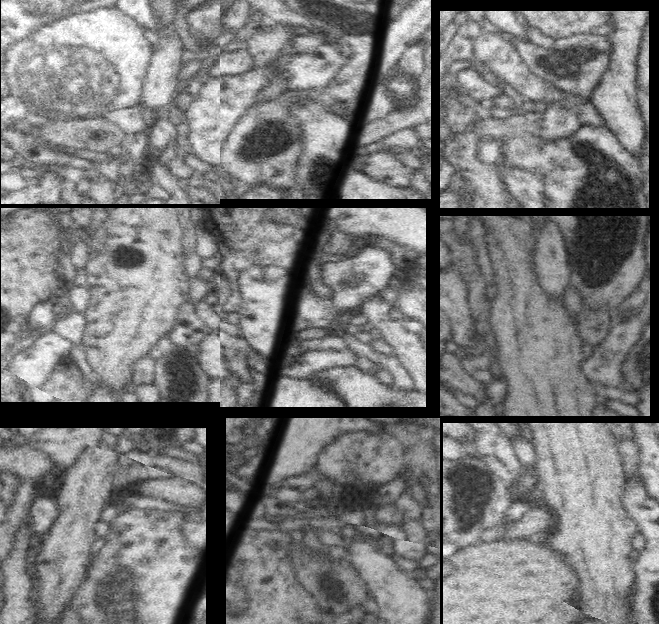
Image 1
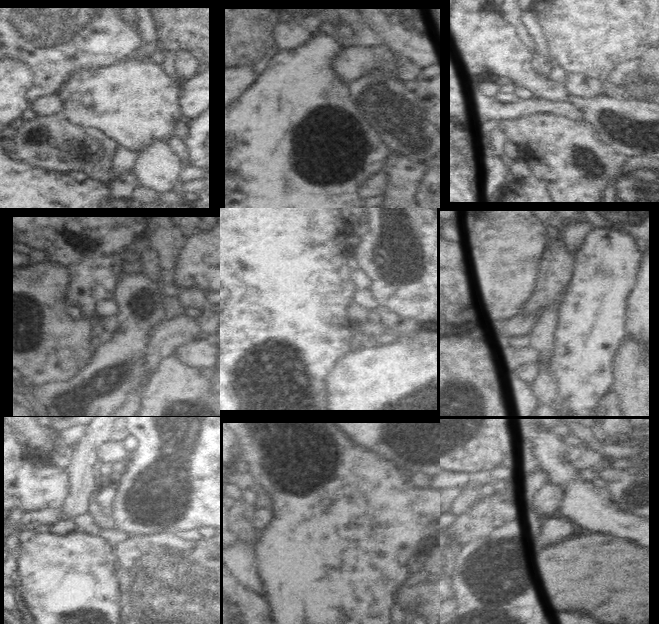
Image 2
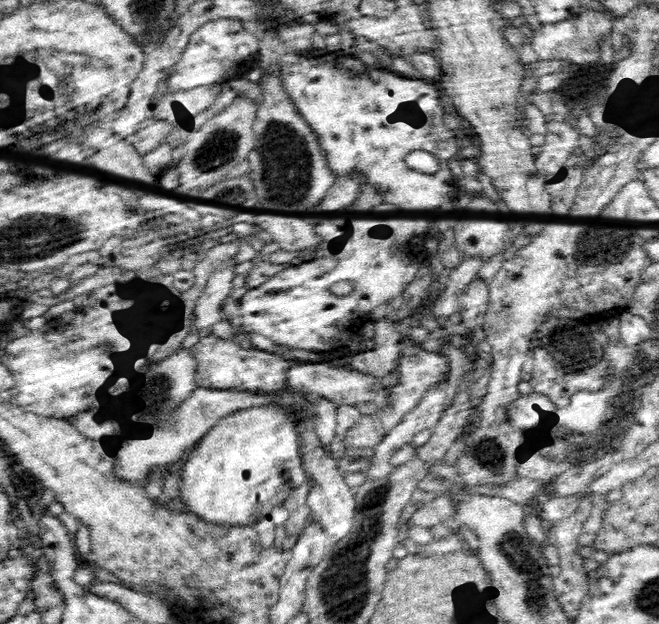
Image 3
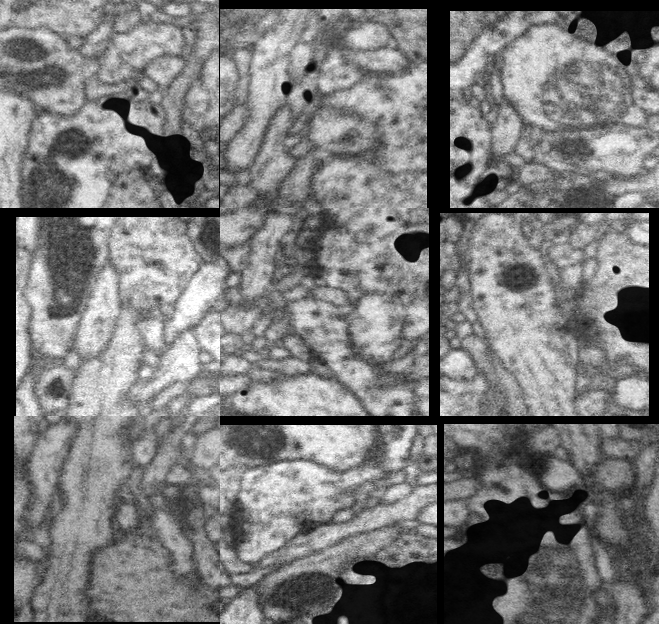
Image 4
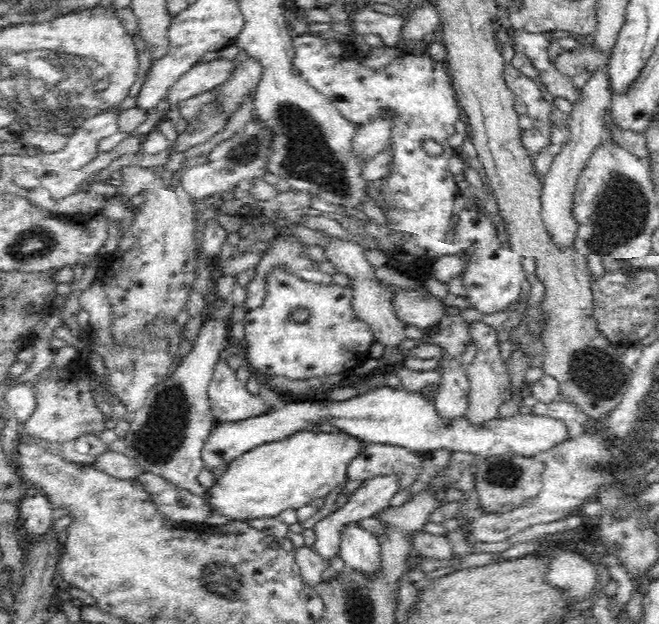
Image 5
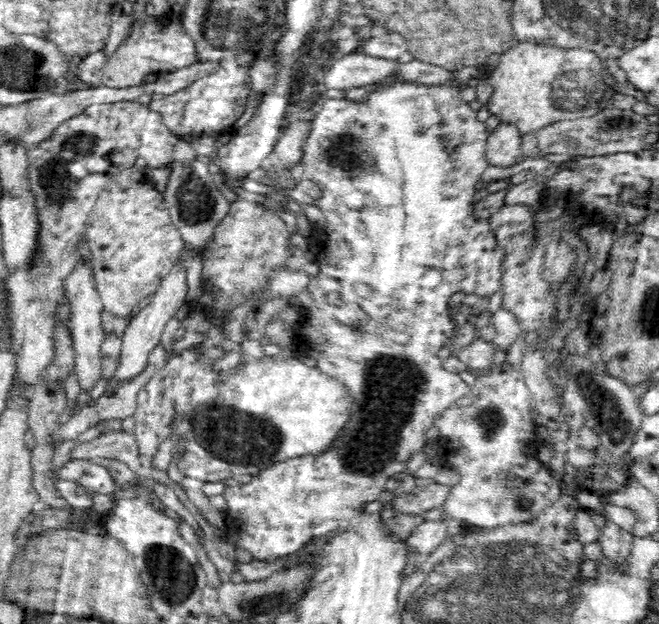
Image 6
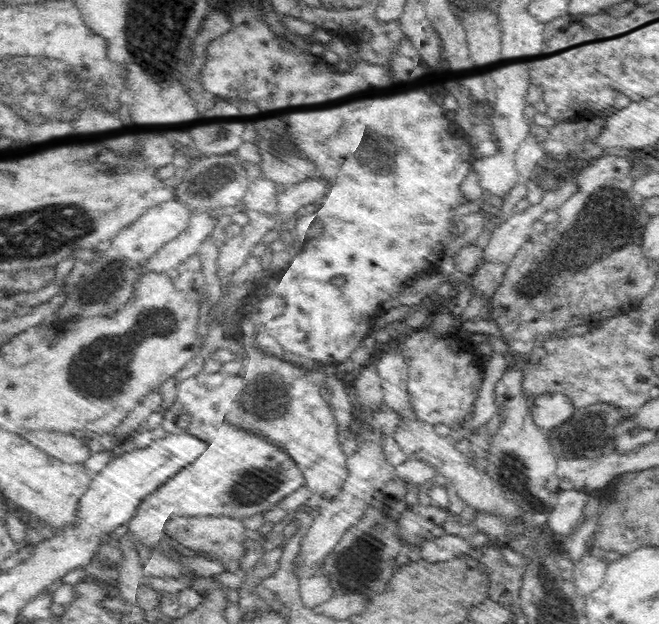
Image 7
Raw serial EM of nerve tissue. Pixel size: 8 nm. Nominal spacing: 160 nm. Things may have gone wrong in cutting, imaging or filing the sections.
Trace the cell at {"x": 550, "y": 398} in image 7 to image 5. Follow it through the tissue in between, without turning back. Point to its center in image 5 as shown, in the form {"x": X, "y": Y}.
{"x": 386, "y": 417}

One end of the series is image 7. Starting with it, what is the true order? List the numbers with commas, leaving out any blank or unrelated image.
7, 3, 5, 1, 4, 6, 2

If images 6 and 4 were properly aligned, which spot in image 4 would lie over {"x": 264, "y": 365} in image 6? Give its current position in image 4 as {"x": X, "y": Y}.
{"x": 275, "y": 366}

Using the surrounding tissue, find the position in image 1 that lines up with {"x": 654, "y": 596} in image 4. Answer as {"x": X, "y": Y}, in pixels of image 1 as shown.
{"x": 27, "y": 612}

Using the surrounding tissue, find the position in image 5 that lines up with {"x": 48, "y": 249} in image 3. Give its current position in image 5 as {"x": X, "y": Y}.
{"x": 56, "y": 254}

